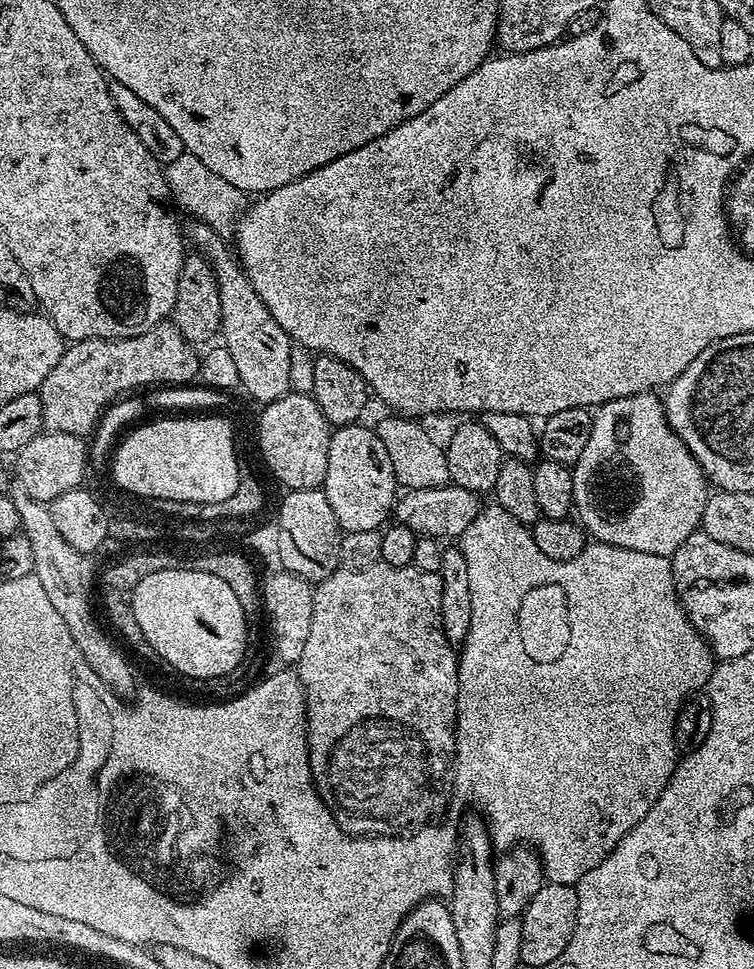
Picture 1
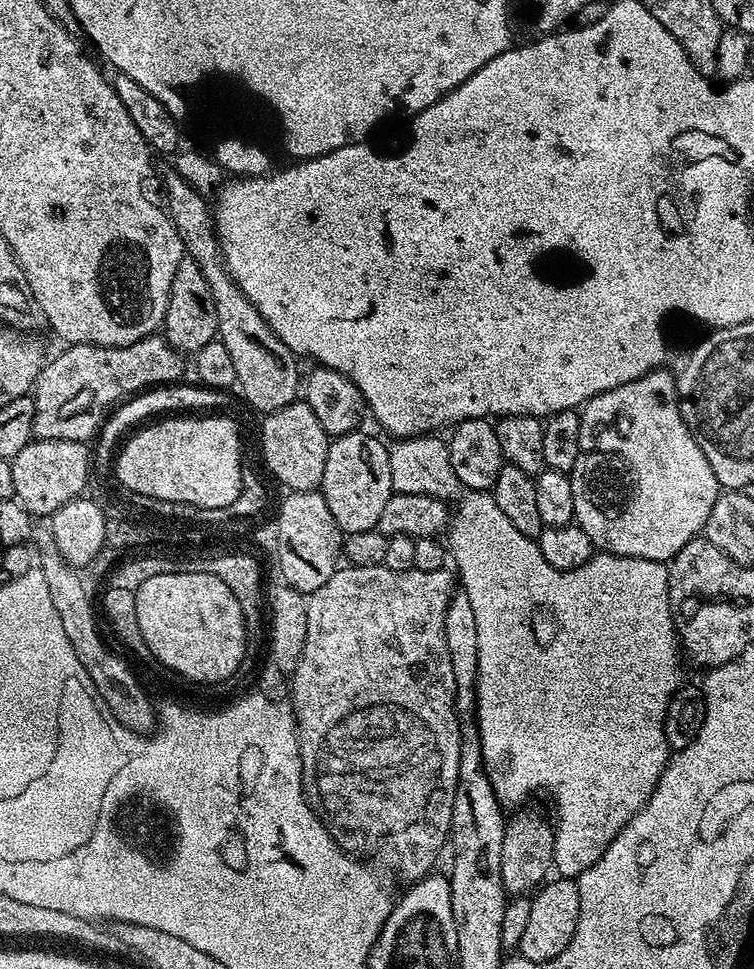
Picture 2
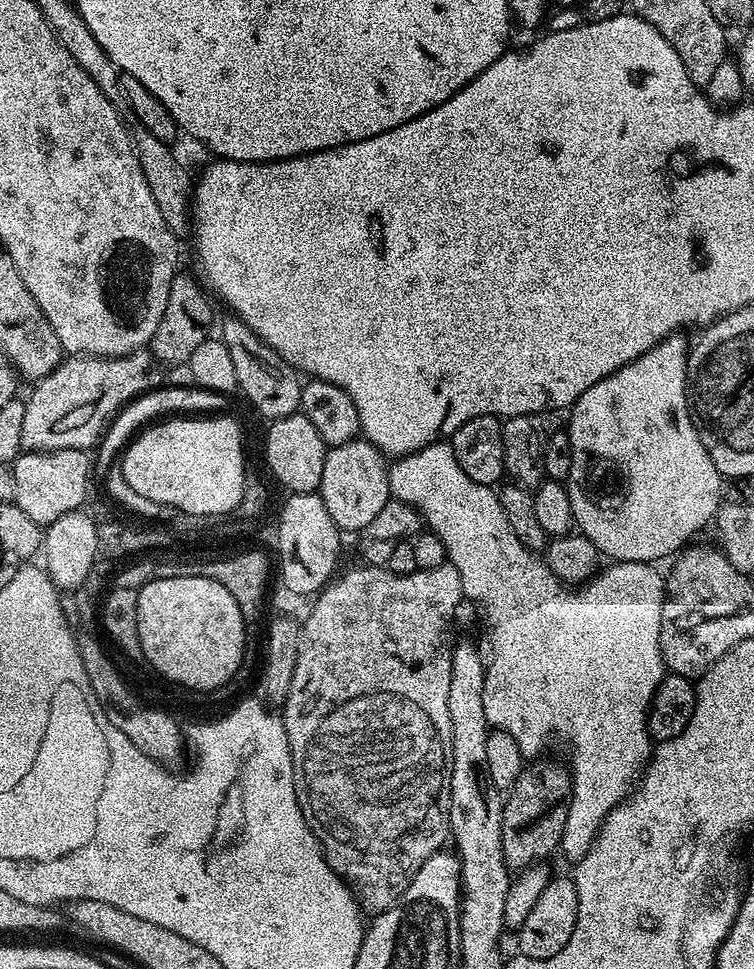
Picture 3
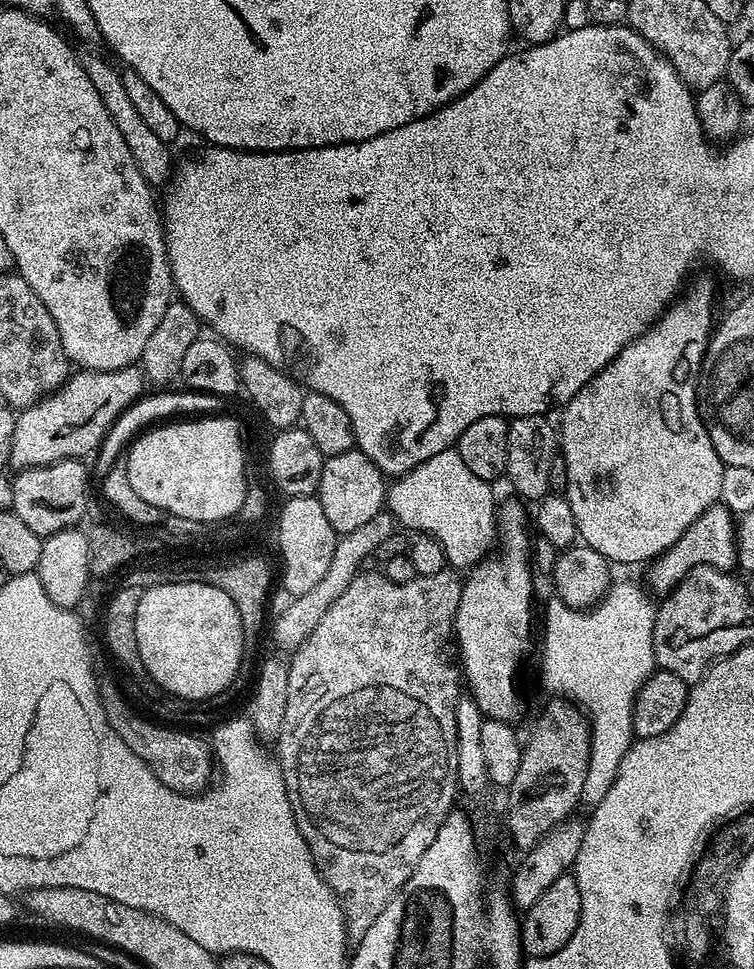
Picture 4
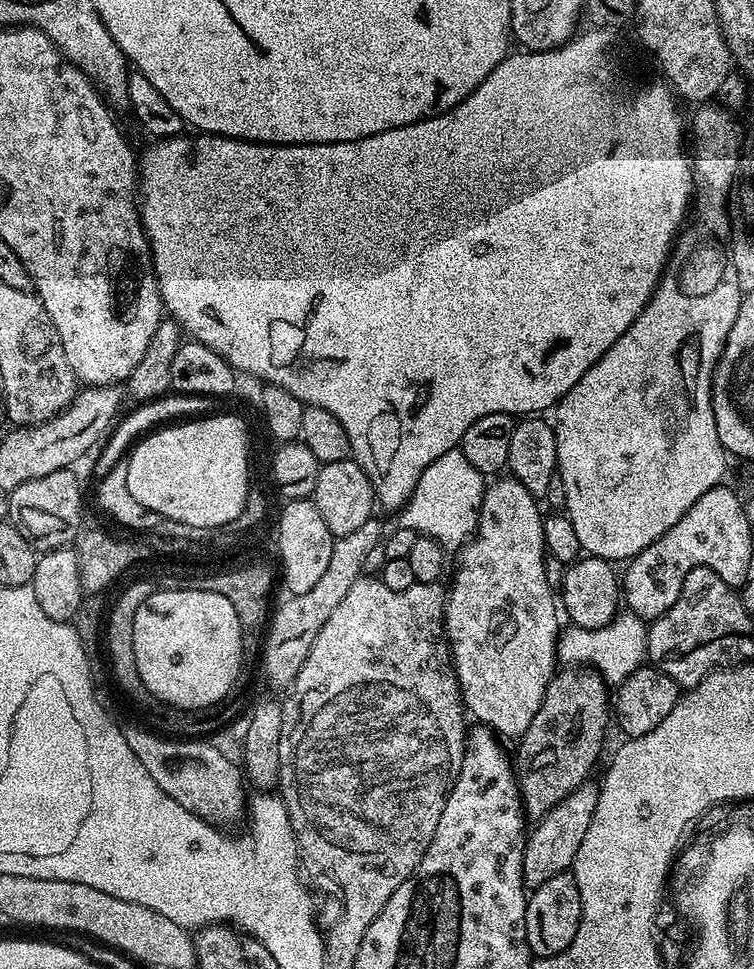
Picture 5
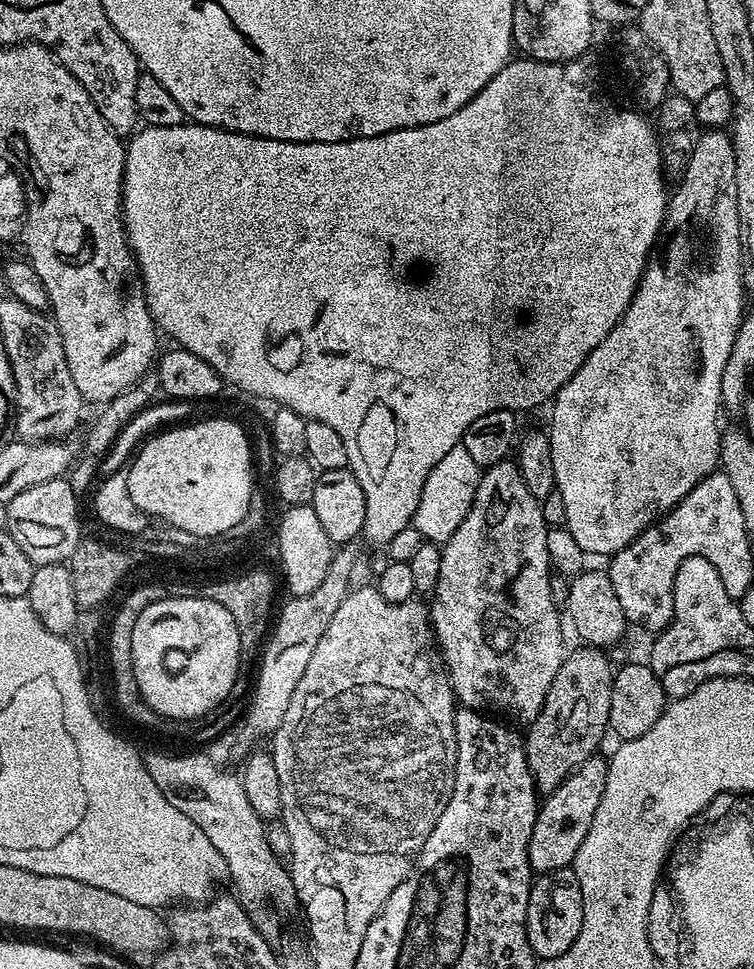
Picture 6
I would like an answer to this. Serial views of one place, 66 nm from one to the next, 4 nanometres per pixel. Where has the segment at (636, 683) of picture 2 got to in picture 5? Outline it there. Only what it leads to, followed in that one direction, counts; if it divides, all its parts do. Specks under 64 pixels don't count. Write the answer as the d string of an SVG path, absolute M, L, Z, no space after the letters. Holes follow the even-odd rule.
M459 447L452 448L446 454L442 454L442 458L438 458L438 462L430 462L430 466L423 468L415 477L412 493L408 501L404 503L404 507L398 512L399 527L409 528L414 530L417 536L425 536L438 542L444 547L445 553L455 553L476 534L485 489L485 477L481 476L478 470L474 470L474 466L470 466L470 462L466 462L466 454L461 452ZM629 610L621 611L601 629L565 627L556 641L556 654L561 665L591 666L609 686L620 685L634 669L641 667L645 663L647 650L648 629L645 621Z

